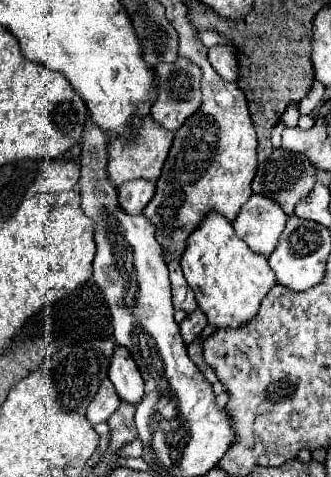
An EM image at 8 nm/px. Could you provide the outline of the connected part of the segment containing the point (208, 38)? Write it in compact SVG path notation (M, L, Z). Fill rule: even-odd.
M201 31L197 35L197 39L205 45L205 47L213 47L213 45L225 45L225 41L215 33L215 31Z

